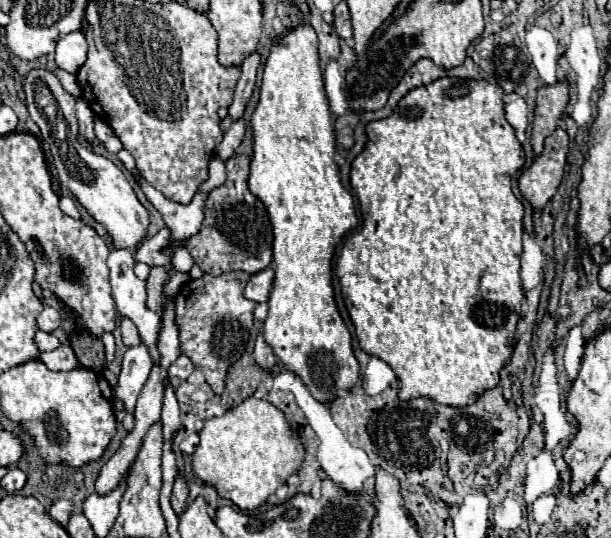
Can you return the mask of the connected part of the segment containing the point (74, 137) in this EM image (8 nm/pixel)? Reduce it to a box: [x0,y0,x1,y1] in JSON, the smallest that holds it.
[24,69,150,249]

